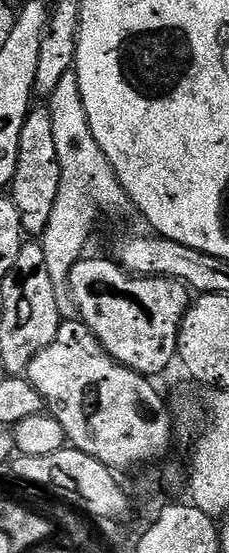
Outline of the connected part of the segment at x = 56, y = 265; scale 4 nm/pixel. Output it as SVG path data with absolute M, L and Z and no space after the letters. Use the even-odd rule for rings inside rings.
M74 71L65 74L61 83L57 83L57 91L53 91L53 95L49 98L49 108L57 146L57 163L61 163L61 187L57 191L57 203L53 203L53 215L49 215L49 223L43 228L41 244L45 251L45 263L49 266L49 279L53 279L59 312L71 315L75 313L75 300L71 297L69 275L75 262L84 256L83 248L91 237L91 228L94 227L95 220L102 213L119 212L120 217L128 221L135 231L142 230L139 228L144 228L145 222L139 208L129 199L129 195L123 192L121 183L113 171L113 163L109 163L105 151L101 151L101 143L93 139L93 127L89 127L89 115L85 115L85 103L81 99L81 83Z

